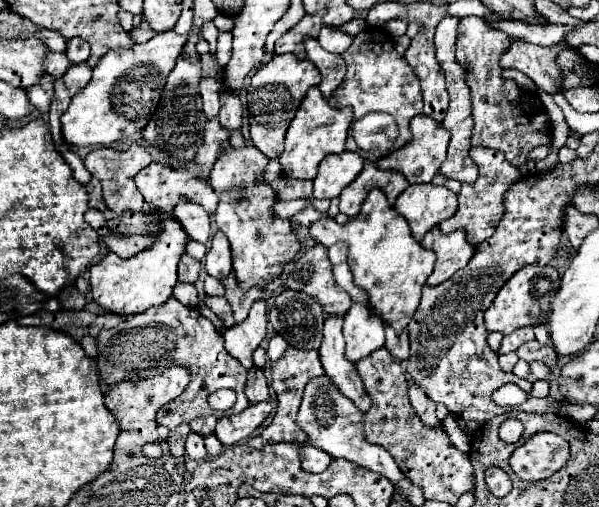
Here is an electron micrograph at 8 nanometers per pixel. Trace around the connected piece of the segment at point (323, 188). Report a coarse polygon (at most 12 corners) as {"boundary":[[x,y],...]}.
{"boundary":[[359,153],[329,155],[315,177],[315,199],[333,199],[363,169]]}

